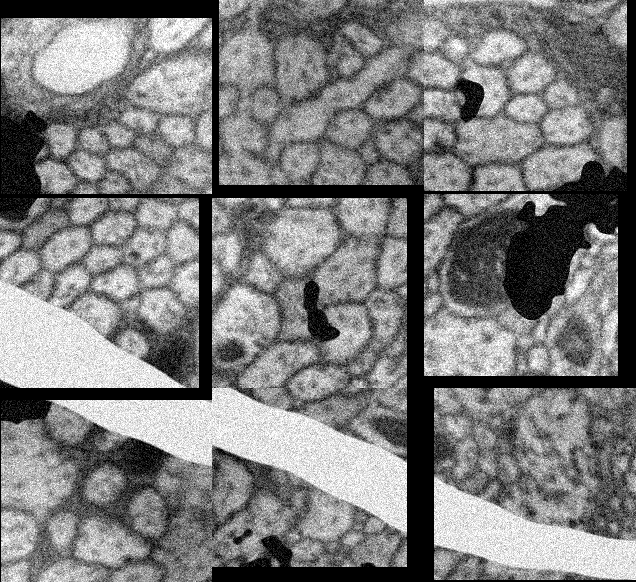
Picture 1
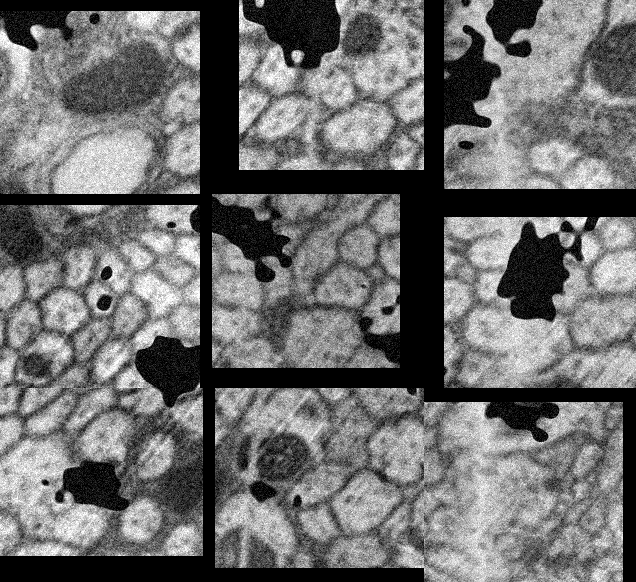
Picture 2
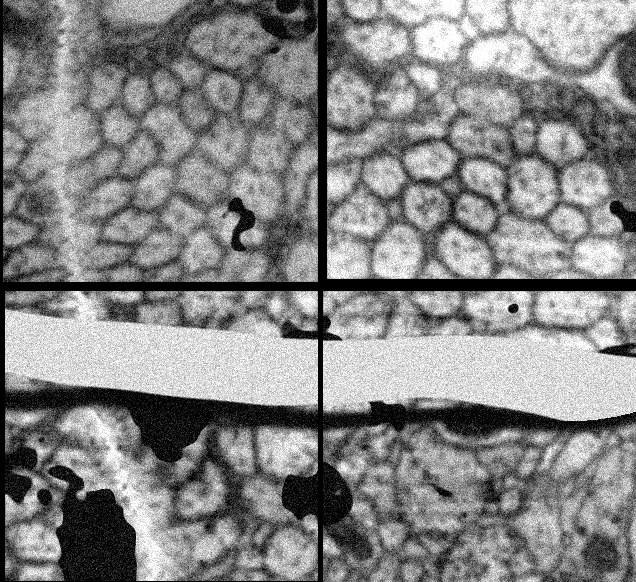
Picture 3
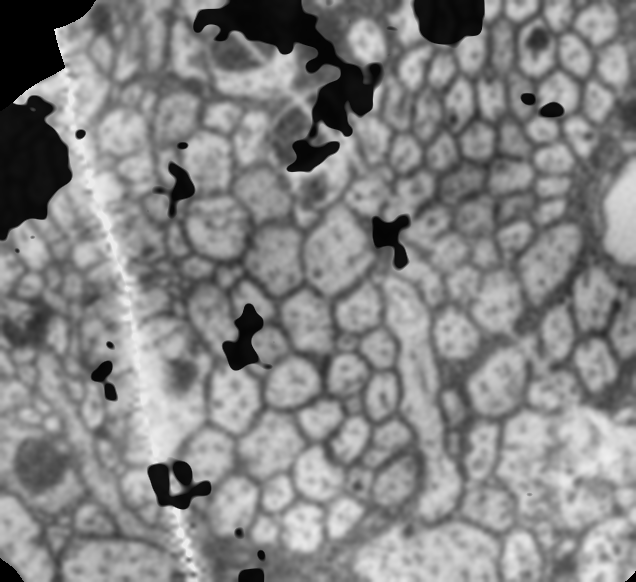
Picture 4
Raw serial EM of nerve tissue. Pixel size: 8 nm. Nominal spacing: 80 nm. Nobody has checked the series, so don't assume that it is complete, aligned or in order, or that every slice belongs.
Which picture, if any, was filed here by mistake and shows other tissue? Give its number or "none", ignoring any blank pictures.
none

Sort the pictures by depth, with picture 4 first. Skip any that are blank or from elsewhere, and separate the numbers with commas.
4, 2, 3, 1

